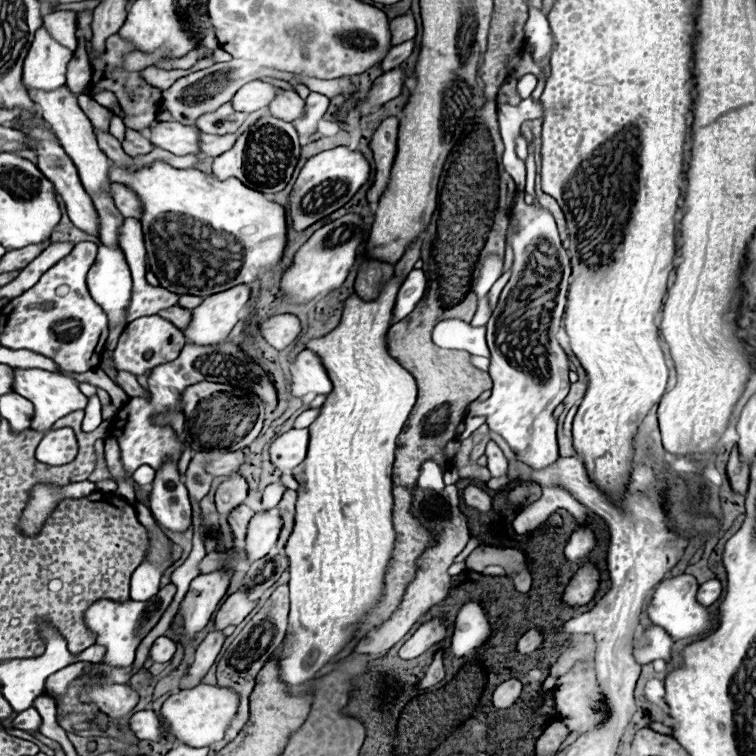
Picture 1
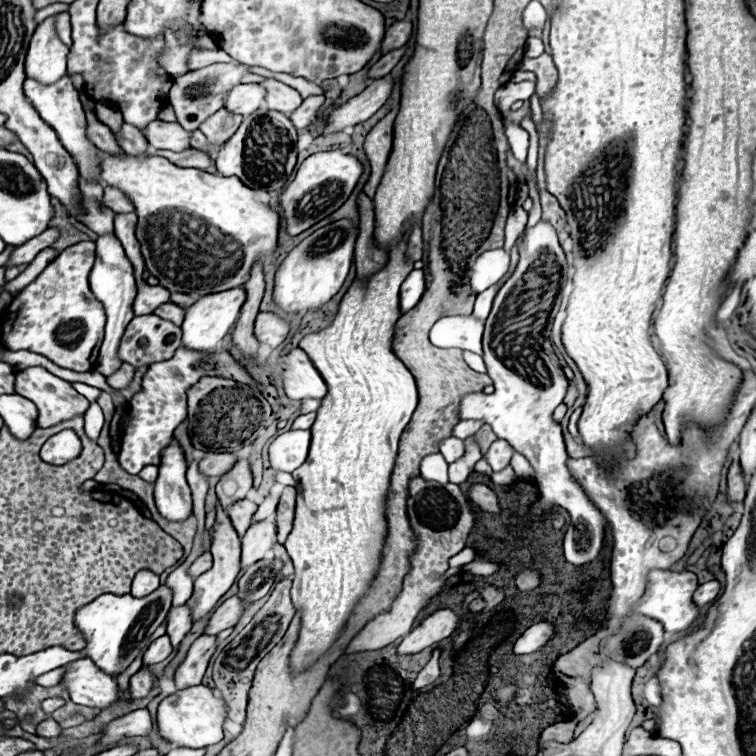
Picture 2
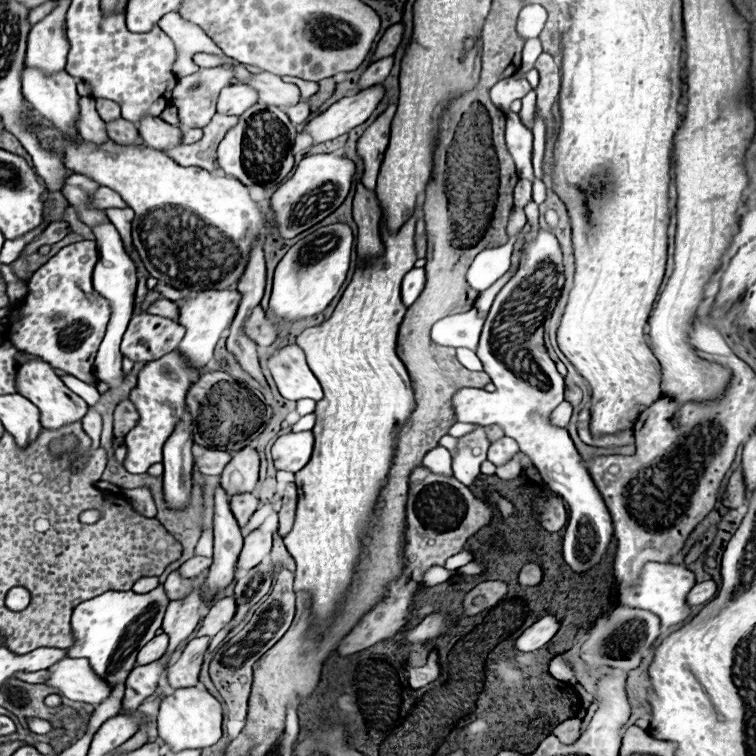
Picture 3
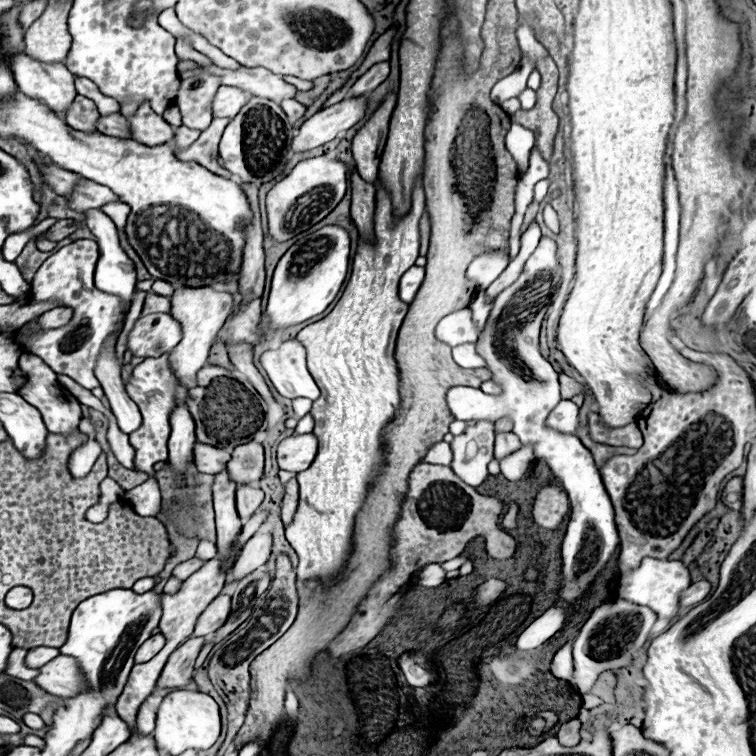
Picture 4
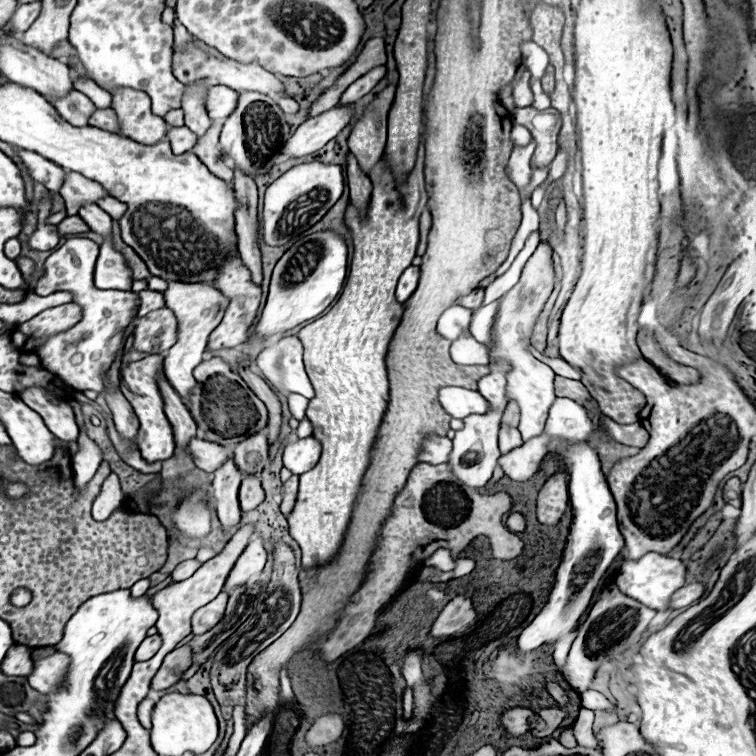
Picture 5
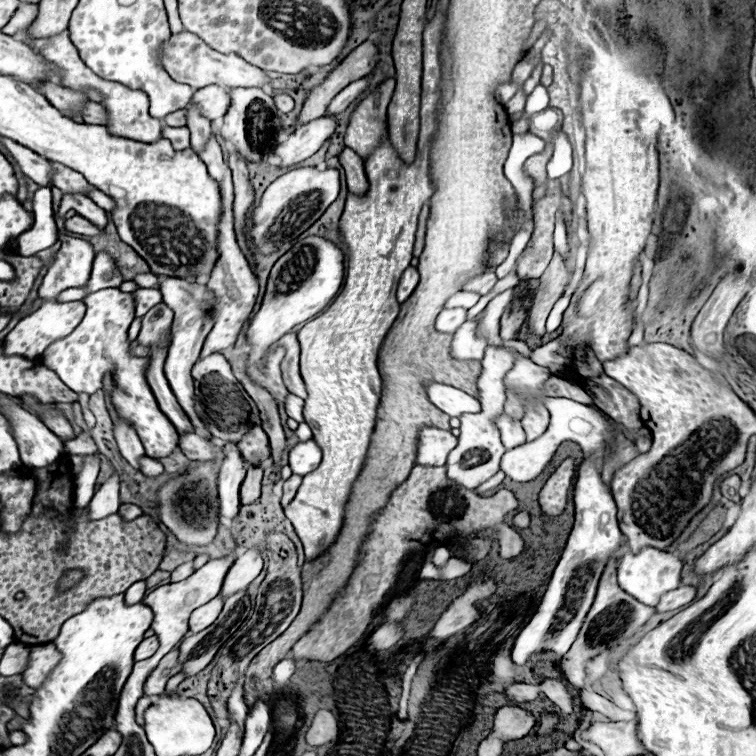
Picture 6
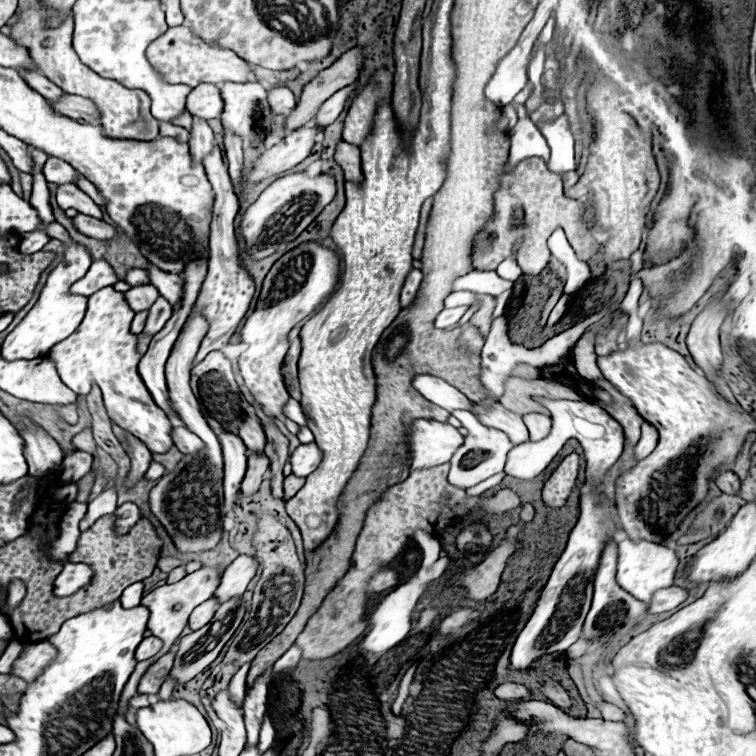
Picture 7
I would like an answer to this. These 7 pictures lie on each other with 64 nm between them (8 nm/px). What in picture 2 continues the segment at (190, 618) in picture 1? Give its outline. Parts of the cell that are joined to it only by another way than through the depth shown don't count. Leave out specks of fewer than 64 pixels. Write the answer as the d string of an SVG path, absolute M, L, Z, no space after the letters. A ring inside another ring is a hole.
M220 504L216 506L216 528L214 528L214 542L212 542L210 552L214 556L214 566L210 568L210 572L204 572L202 576L198 576L194 580L194 592L192 592L190 600L186 602L192 610L192 622L194 624L208 618L208 614L216 608L218 600L230 590L230 586L234 584L234 580L240 572L240 538L236 536L236 530L232 528L232 522L228 520L228 516L220 508Z

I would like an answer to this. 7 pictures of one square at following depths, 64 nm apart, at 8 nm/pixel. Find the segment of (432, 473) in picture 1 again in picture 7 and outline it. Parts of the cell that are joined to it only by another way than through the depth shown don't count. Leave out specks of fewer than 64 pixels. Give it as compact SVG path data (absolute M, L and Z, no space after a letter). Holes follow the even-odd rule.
M416 420L408 434L410 440L410 468L432 468L446 464L452 452L462 444L464 436L450 424L434 420Z

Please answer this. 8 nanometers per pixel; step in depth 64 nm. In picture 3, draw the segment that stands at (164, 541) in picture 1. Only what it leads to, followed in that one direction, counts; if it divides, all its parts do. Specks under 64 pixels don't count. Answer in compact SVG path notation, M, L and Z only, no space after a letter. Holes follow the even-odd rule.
M142 576L142 578L136 580L136 584L134 584L132 590L134 590L136 594L146 594L146 592L154 590L158 584L160 584L160 582L158 582L156 576Z

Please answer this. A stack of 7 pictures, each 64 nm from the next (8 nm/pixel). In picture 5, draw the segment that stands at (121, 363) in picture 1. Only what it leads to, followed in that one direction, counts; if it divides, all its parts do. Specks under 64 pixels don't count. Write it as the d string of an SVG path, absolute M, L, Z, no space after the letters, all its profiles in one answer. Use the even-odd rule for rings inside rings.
M168 308L138 318L134 330L134 350L144 354L162 354L176 344L176 318Z

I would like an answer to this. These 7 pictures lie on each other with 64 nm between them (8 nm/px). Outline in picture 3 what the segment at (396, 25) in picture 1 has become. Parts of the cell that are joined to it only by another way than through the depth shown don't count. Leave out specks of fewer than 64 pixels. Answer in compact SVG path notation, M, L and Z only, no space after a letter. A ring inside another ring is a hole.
M394 24L394 26L390 26L390 28L384 32L384 36L380 38L380 42L378 42L378 46L376 46L376 52L374 52L374 56L372 56L372 62L394 54L396 48L400 46L400 42L402 42L402 36L404 36L404 24Z

